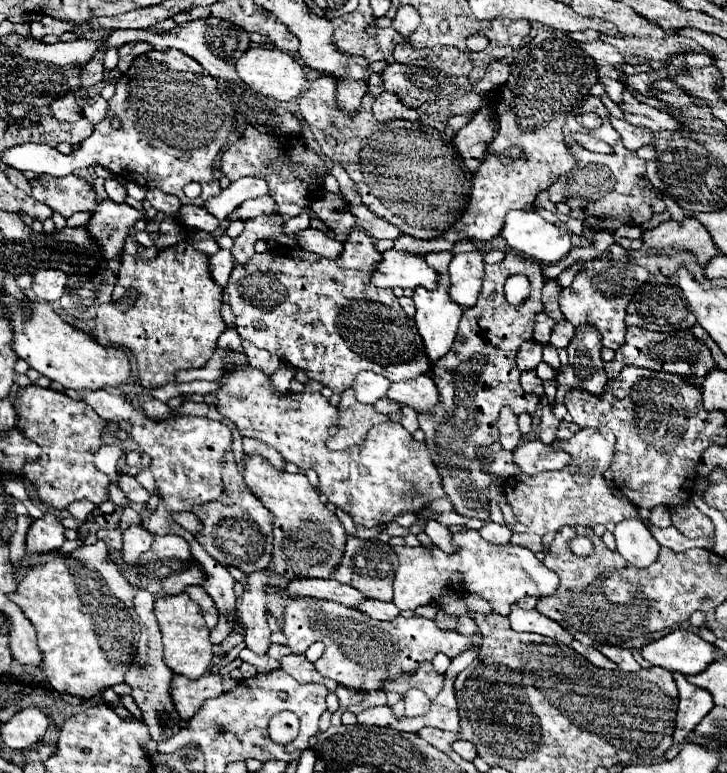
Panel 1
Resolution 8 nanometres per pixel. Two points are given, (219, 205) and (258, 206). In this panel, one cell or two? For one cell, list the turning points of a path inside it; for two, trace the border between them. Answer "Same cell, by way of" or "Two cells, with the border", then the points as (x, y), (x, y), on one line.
Two cells, with the border (228, 220), (228, 216), (236, 208), (238, 208), (238, 206), (240, 206), (244, 201), (259, 198), (260, 196), (265, 196), (266, 194), (269, 194)

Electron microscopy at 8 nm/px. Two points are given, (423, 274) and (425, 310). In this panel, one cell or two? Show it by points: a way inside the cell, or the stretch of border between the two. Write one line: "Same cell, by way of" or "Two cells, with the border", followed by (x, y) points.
Two cells, with the border (414, 289), (422, 287), (427, 288), (429, 291), (432, 291), (438, 287), (439, 274), (426, 262), (425, 255)

